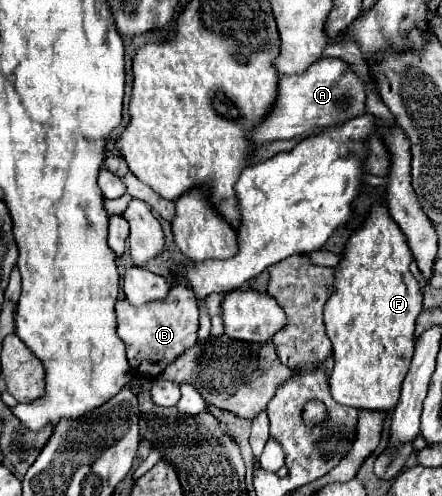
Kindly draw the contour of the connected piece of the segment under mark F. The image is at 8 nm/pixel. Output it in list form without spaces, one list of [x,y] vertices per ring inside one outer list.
[[[373,206],[367,222],[351,234],[341,264],[335,274],[335,288],[325,304],[325,326],[327,336],[333,342],[335,366],[329,378],[331,396],[341,406],[351,406],[357,410],[377,410],[389,412],[397,406],[401,384],[409,372],[413,346],[415,346],[415,322],[423,310],[423,294],[419,282],[413,278],[409,264],[413,254],[407,240],[393,218],[387,214],[385,206]]]

